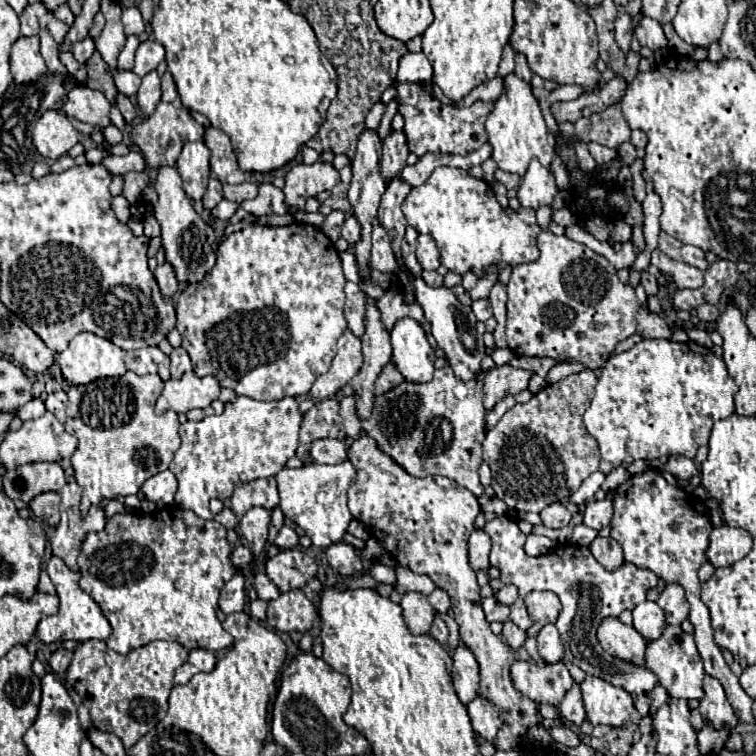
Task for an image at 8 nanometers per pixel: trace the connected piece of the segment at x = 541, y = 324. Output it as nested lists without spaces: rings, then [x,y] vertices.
[[[543,230],[537,238],[537,244],[539,244],[539,250],[541,250],[541,256],[539,260],[535,262],[529,262],[529,264],[519,264],[513,268],[511,272],[511,280],[507,284],[507,342],[509,342],[509,348],[519,354],[519,356],[537,356],[537,358],[553,358],[557,362],[579,362],[583,364],[585,368],[591,368],[591,370],[597,370],[605,364],[605,360],[609,358],[609,354],[615,352],[617,344],[625,338],[629,338],[631,334],[637,332],[637,312],[639,312],[639,304],[637,304],[637,298],[635,298],[635,290],[629,286],[629,284],[623,284],[619,282],[617,278],[617,270],[607,262],[607,258],[603,258],[601,254],[593,252],[591,248],[587,248],[585,244],[579,244],[579,242],[573,242],[569,240],[565,234],[563,236],[555,236],[551,230]]]

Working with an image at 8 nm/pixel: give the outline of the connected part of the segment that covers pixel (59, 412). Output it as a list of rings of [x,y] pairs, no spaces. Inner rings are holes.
[[[61,390],[49,394],[44,403],[46,409],[52,412],[61,423],[64,423],[67,417],[64,409],[67,401],[67,394]]]

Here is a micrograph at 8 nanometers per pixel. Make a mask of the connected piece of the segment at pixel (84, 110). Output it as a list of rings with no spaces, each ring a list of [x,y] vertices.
[[[77,84],[67,92],[67,100],[63,102],[63,112],[81,122],[89,122],[95,126],[109,126],[109,110],[111,104],[103,96],[103,92],[93,90],[85,84]]]

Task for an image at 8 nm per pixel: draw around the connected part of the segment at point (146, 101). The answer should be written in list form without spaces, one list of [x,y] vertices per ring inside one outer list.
[[[153,70],[143,76],[141,88],[137,92],[137,104],[145,114],[151,114],[155,106],[159,104],[159,100],[161,100],[161,82],[159,82],[157,72]]]

